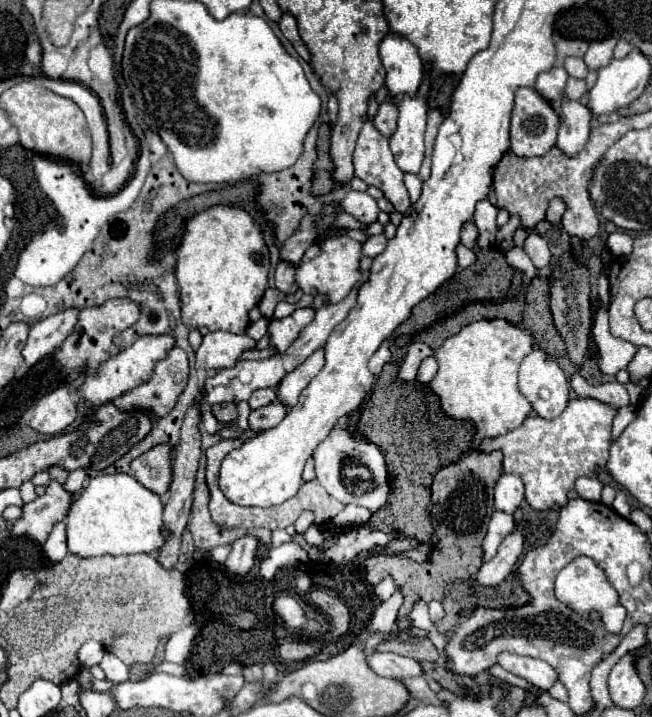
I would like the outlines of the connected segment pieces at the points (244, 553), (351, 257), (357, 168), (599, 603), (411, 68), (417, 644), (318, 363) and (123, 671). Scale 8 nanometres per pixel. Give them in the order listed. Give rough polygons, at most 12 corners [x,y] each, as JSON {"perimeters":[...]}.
{"perimeters":[[[244,536],[232,544],[224,568],[236,576],[254,566],[258,542]],[[330,236],[296,268],[304,294],[330,304],[360,282],[362,244]],[[364,122],[354,174],[380,188],[404,214],[410,208],[404,172],[390,140]],[[578,556],[556,576],[556,598],[610,634],[626,608],[604,570]],[[404,36],[380,42],[386,86],[394,96],[418,92],[422,60]],[[430,640],[382,642],[376,652],[394,652],[414,660],[438,660]],[[322,348],[278,384],[286,408],[300,392],[322,370]],[[104,654],[100,668],[116,684],[128,682],[128,666]]]}

